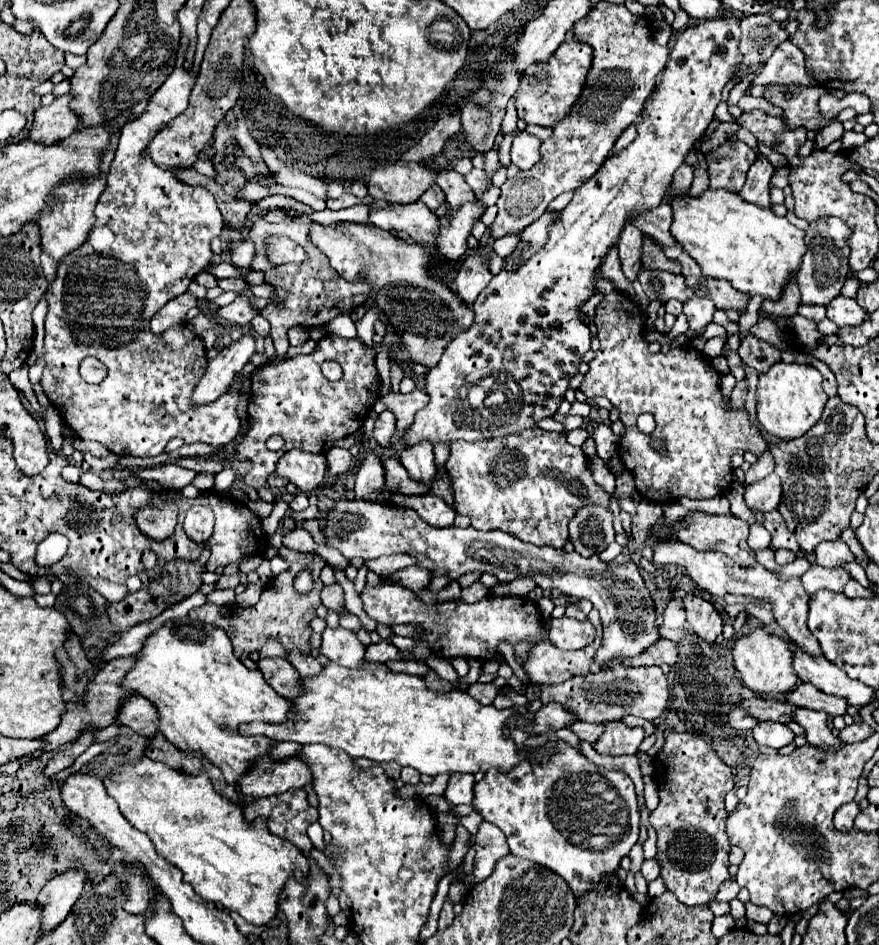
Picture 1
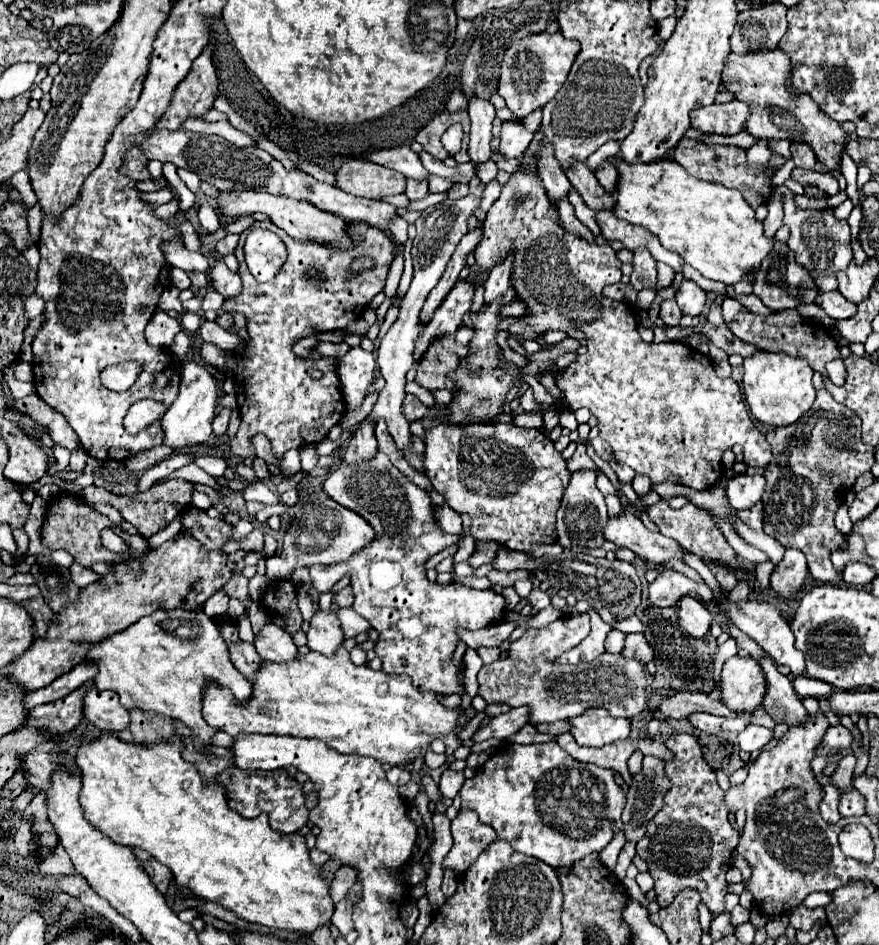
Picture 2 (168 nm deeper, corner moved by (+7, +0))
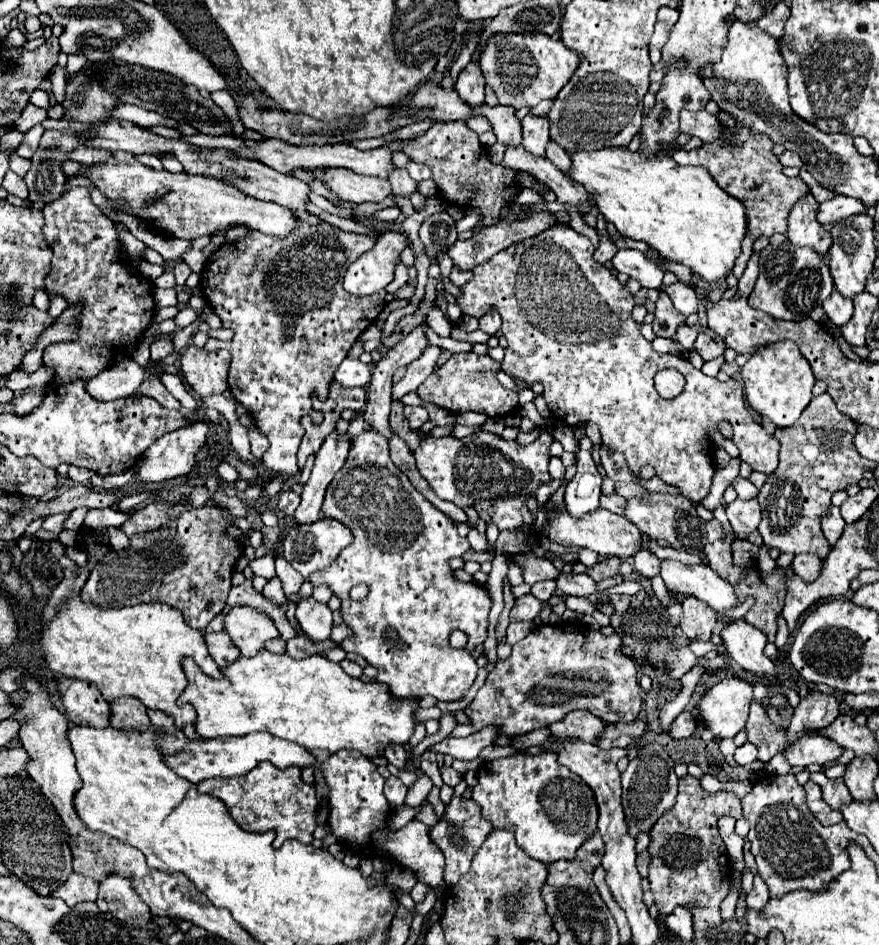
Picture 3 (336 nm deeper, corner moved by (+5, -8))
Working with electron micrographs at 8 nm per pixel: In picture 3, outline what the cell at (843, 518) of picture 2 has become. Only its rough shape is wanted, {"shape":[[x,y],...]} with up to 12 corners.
{"shape":[[838,506],[828,508],[822,532],[834,546],[846,522]]}

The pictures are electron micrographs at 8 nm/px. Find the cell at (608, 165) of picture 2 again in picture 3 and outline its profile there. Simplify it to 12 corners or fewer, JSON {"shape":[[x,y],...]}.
{"shape":[[598,214],[600,244],[594,250],[594,260],[600,264],[612,260],[618,248],[606,236],[606,220]]}

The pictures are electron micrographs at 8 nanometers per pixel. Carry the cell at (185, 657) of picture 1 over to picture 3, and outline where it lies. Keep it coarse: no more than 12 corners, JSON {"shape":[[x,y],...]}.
{"shape":[[66,598],[36,634],[48,670],[108,702],[178,702],[180,660],[220,676],[204,634],[168,604]]}

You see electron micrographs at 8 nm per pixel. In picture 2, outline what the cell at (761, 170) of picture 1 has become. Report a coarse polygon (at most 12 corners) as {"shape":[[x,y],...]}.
{"shape":[[782,50],[730,54],[722,84],[746,102],[758,142],[748,164],[768,142],[808,142],[838,168],[846,132],[810,96],[788,90]]}

